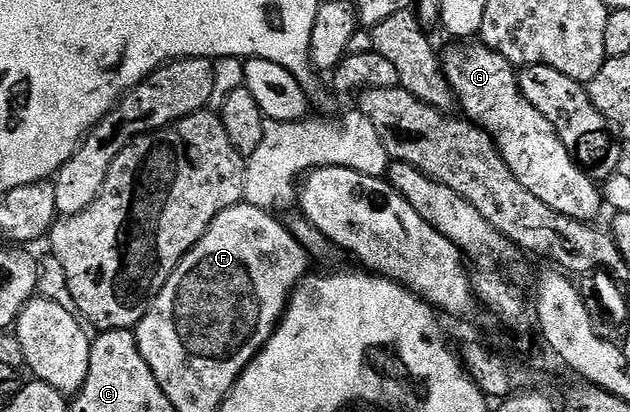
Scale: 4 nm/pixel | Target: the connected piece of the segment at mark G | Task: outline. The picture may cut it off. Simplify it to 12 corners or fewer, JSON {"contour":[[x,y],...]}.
{"contour":[[482,43],[441,53],[462,116],[525,191],[594,222],[600,186]]}

